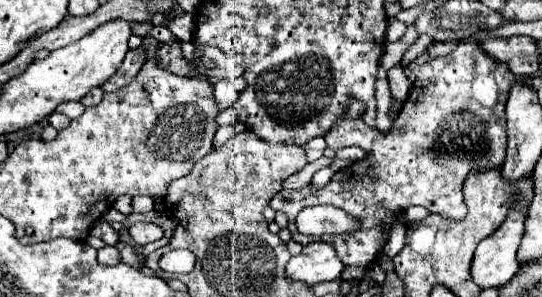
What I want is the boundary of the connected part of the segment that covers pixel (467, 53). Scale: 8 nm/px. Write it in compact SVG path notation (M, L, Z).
M467 39L457 41L455 49L445 57L431 57L425 51L409 63L409 69L417 79L399 115L393 119L389 135L369 129L359 119L367 106L355 98L350 99L345 117L325 135L327 145L335 150L347 145L365 149L365 159L351 163L347 171L335 173L325 189L283 189L271 201L271 207L285 211L289 221L293 217L293 223L301 207L321 203L331 203L357 217L361 221L357 233L337 235L337 241L329 241L345 265L369 267L377 259L381 247L387 243L381 223L391 227L393 219L397 219L395 215L419 199L419 195L415 195L415 167L419 167L423 155L431 155L431 159L455 159L455 155L459 155L461 159L471 159L473 169L501 165L505 159L505 103L509 87L517 77L511 75L503 63L499 65L489 55L483 55L477 39Z

